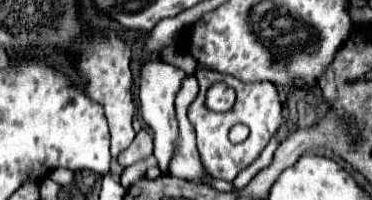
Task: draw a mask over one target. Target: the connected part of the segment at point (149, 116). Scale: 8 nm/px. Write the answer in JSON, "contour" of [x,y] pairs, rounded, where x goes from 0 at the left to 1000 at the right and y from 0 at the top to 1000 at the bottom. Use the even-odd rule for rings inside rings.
{"contour":[[[398,300],[382,330],[382,370],[376,370],[376,480],[371,480],[376,570],[414,670],[414,780],[425,800],[425,840],[435,870],[452,870],[452,830],[478,750],[478,710],[473,710],[478,700],[478,610],[473,610],[473,570],[468,570],[468,480],[473,480],[473,450],[484,440],[484,410],[495,380],[500,380],[495,350],[484,350],[452,310],[435,310],[435,300]]]}

